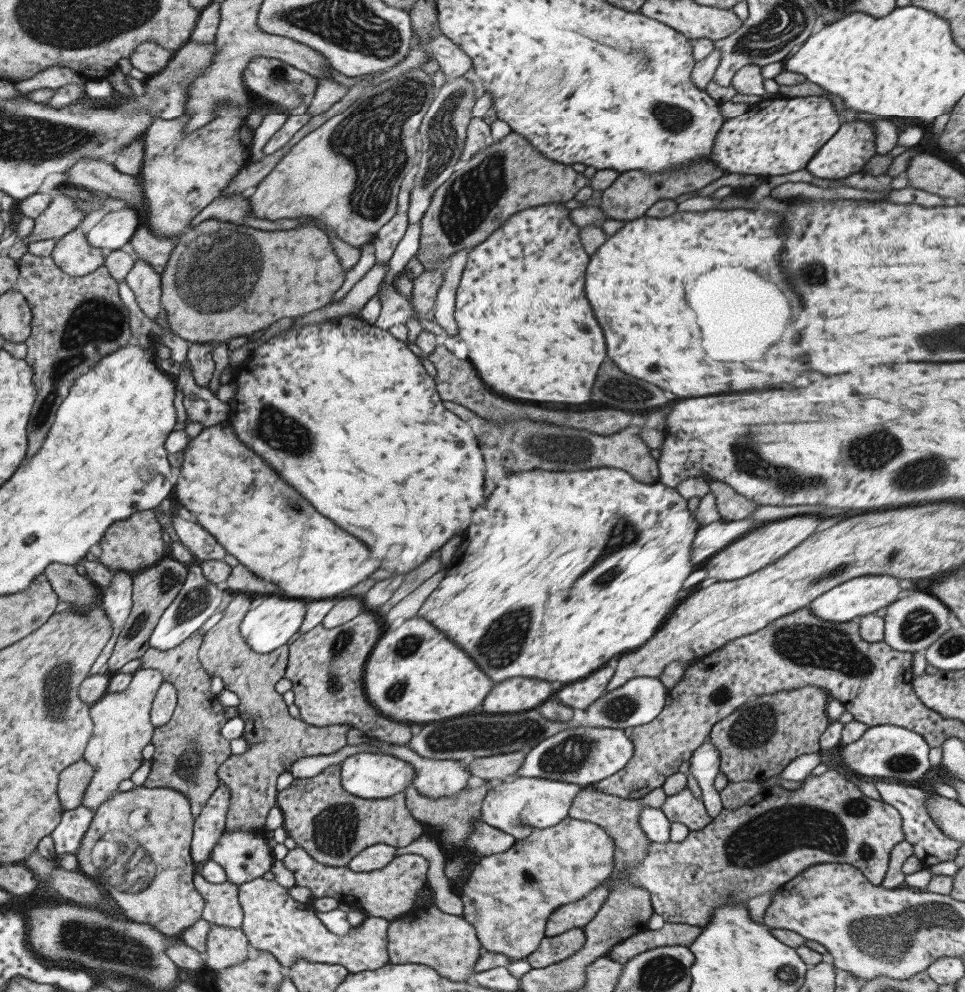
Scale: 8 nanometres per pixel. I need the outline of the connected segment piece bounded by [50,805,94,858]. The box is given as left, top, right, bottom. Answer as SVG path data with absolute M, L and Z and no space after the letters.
M84 805L77 806L74 810L63 811L61 821L51 832L55 854L74 854L80 848L84 833L87 832L94 811Z

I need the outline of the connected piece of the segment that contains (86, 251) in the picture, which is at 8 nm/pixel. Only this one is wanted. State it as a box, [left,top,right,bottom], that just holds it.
[51,229,107,276]

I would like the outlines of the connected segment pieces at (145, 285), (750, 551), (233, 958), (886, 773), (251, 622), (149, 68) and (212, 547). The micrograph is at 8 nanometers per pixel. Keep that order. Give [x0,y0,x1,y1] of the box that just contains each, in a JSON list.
[[125,252,163,322],[701,515,821,581],[201,925,248,971],[836,725,931,782],[239,596,307,654],[129,42,173,75],[173,515,226,560]]

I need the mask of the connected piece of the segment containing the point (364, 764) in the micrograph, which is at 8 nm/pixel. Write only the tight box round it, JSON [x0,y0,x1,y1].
[340,753,417,801]

